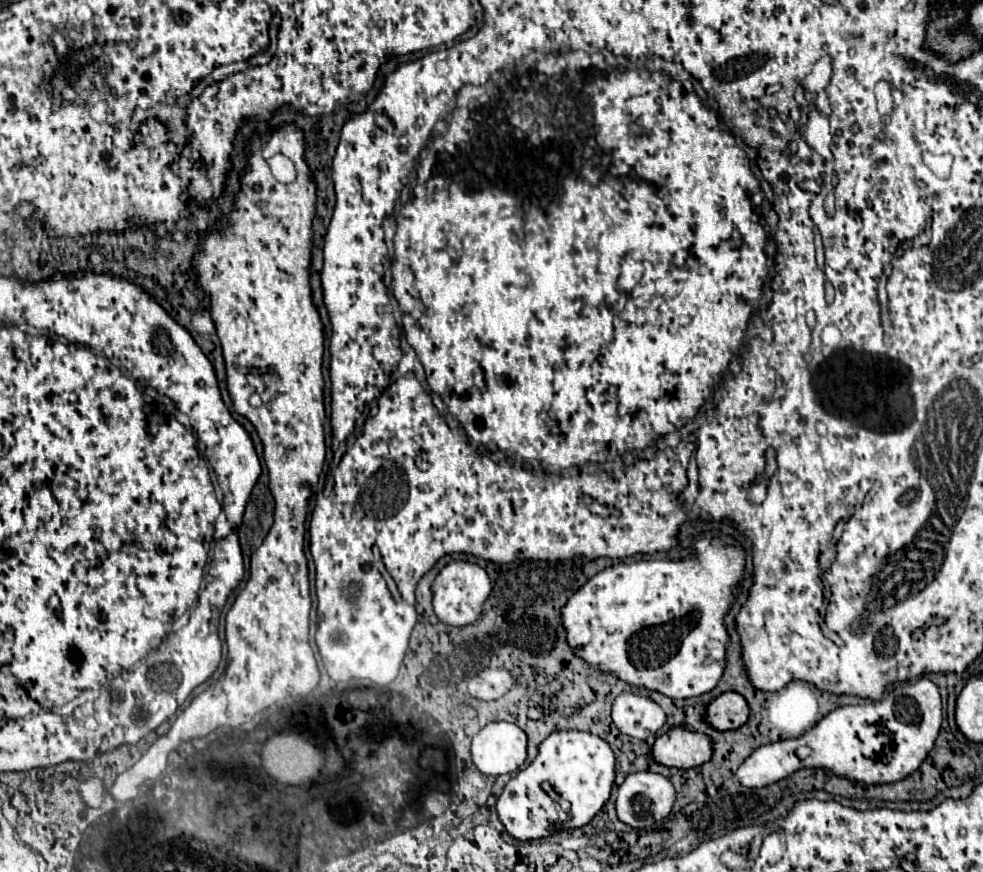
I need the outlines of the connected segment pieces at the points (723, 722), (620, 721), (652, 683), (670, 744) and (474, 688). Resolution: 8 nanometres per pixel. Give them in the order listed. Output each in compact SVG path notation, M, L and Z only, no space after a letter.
M724 692L706 706L704 722L714 730L736 730L748 720L746 700L736 692Z
M624 692L612 704L612 720L622 734L646 740L664 726L666 716L656 702Z
M704 536L702 540L696 542L696 558L690 560L640 560L640 562L630 562L630 564L614 564L602 572L598 572L594 578L590 578L582 588L578 588L570 600L562 606L560 610L560 618L562 618L562 626L566 630L566 638L568 638L568 646L574 648L576 656L582 658L592 670L598 670L602 674L614 674L616 678L620 678L626 684L634 684L634 686L644 686L646 690L656 690L668 698L692 698L692 696L700 696L704 692L710 692L716 684L718 678L722 676L724 664L726 664L726 642L728 642L728 634L722 626L722 616L728 612L732 600L734 600L734 588L742 578L742 570L744 570L744 554L742 550L732 544L730 540L724 540L720 544L712 544L710 536Z
M682 726L672 728L666 734L658 736L650 750L650 758L656 764L680 770L696 768L708 762L710 756L712 756L710 738L706 738L704 734L682 730Z
M482 670L478 676L472 678L470 682L470 694L480 700L496 700L504 696L512 686L516 684L516 678L508 670Z

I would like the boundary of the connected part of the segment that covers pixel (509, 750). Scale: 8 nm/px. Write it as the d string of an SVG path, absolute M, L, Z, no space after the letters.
M490 722L472 740L472 760L482 774L508 774L526 762L528 736L516 724Z

